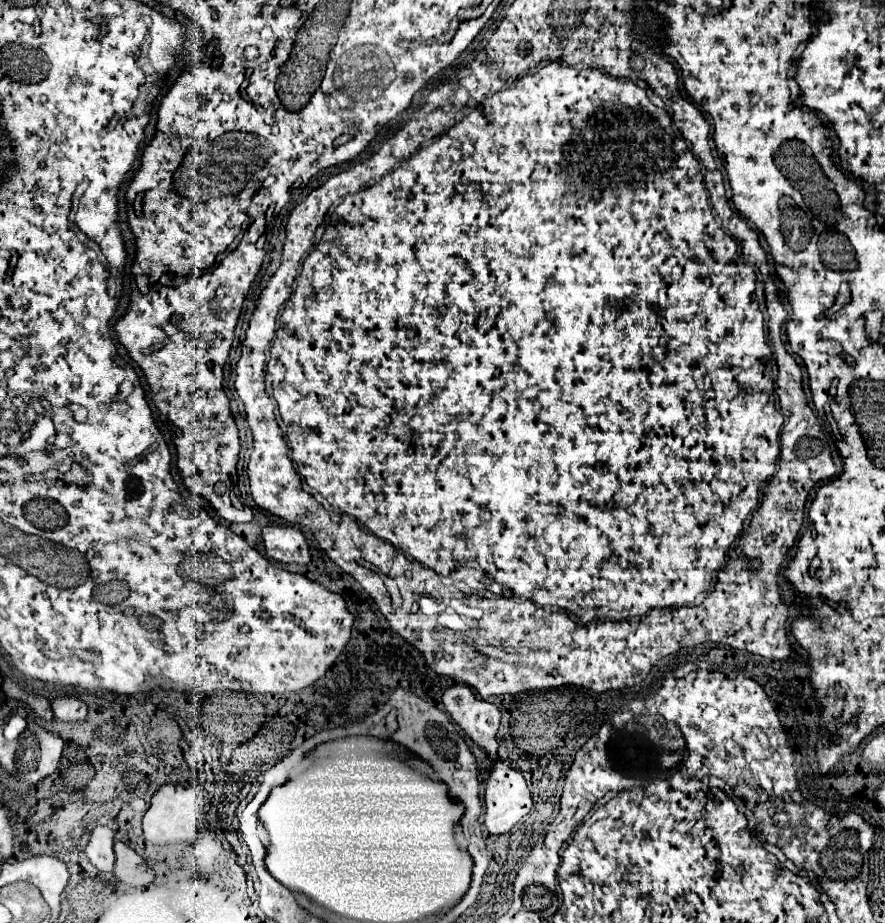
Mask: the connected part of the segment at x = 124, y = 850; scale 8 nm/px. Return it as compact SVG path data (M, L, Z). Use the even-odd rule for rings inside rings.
M116 841L114 851L116 851L114 875L118 881L130 887L144 887L154 881L154 871L148 869L144 859L134 849L130 849L122 841Z

